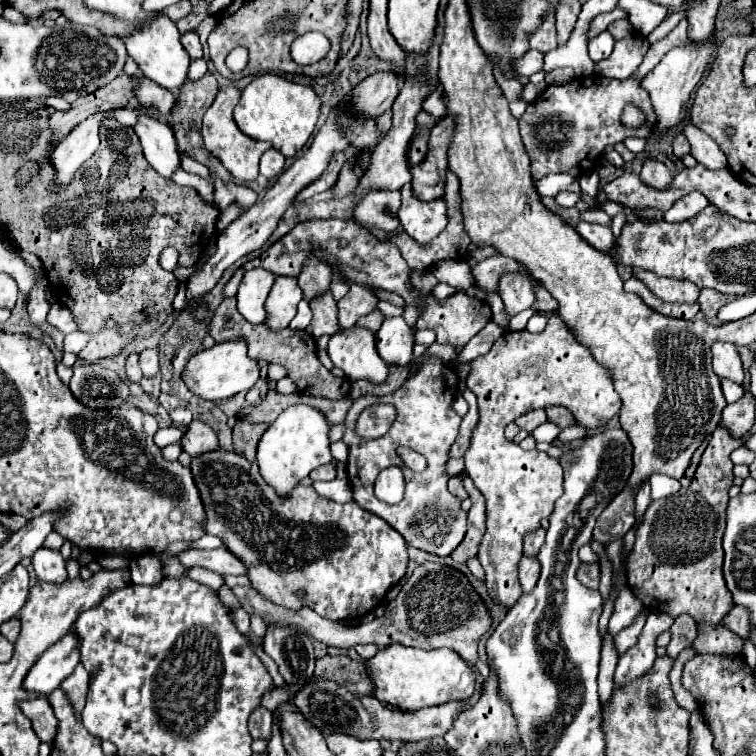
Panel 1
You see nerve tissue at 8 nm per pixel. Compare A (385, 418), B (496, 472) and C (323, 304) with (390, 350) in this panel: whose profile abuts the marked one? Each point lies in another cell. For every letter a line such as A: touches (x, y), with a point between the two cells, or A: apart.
A: apart
B: apart
C: apart

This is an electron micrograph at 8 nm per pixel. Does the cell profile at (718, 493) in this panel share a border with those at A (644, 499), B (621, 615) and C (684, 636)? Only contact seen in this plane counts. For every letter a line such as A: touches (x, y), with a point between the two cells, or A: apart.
A: touches (647, 506)
B: touches (636, 596)
C: touches (694, 620)

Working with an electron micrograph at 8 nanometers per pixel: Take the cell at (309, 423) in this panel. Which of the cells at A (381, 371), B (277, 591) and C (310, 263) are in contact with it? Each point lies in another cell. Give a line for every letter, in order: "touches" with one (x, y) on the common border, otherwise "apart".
A: apart
B: touches (272, 485)
C: apart

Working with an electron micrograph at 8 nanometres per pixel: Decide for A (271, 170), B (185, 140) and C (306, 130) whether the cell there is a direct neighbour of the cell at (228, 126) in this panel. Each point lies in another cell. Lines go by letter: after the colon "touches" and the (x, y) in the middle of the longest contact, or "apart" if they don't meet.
A: touches (260, 157)
B: touches (203, 140)
C: touches (241, 130)

